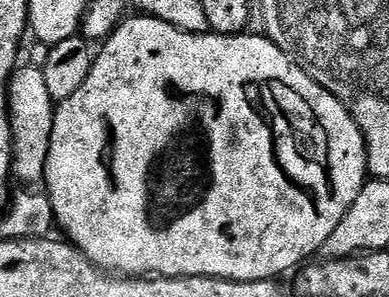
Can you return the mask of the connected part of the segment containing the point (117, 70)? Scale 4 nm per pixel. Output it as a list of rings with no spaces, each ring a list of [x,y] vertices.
[[[126,16],[125,20],[114,29],[113,34],[105,38],[100,46],[101,53],[99,49],[99,52],[94,56],[93,66],[83,83],[83,87],[79,87],[79,91],[75,91],[75,95],[71,95],[71,99],[60,102],[53,114],[53,130],[47,151],[43,189],[49,194],[49,202],[59,229],[66,233],[64,236],[68,238],[73,248],[77,249],[92,265],[96,265],[98,269],[110,275],[126,279],[145,279],[150,275],[160,275],[163,277],[218,277],[228,281],[271,281],[280,278],[280,273],[285,273],[288,269],[294,268],[293,270],[296,270],[302,263],[308,262],[312,258],[309,256],[312,253],[316,254],[323,247],[323,243],[327,243],[327,235],[331,235],[331,231],[335,231],[335,227],[339,227],[339,219],[343,219],[343,215],[347,215],[351,203],[355,203],[359,191],[365,186],[369,173],[369,160],[365,154],[365,140],[355,123],[355,119],[345,110],[342,101],[335,99],[335,95],[331,95],[323,87],[319,87],[319,83],[315,83],[300,67],[289,61],[287,55],[283,55],[283,51],[279,51],[279,47],[275,47],[275,43],[264,35],[258,35],[258,37],[249,37],[250,35],[220,37],[218,33],[210,32],[184,33],[154,17],[136,16]]]

